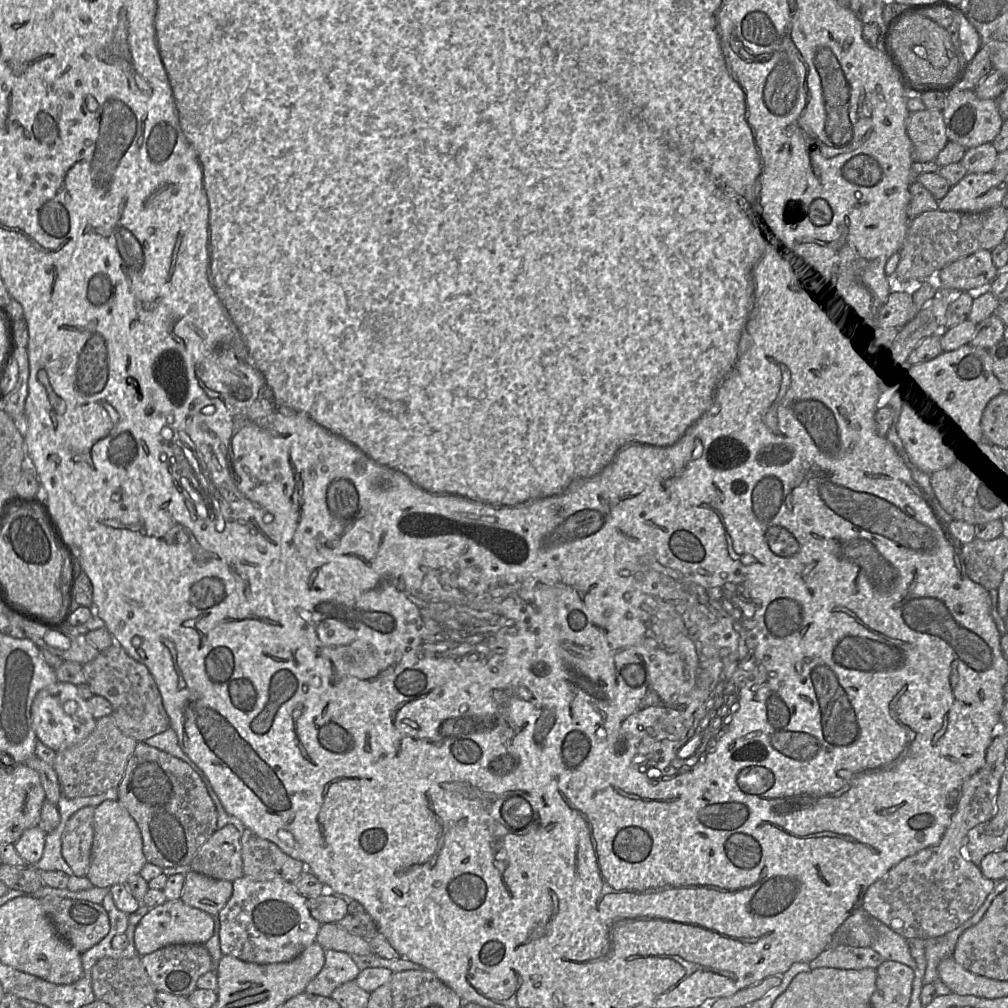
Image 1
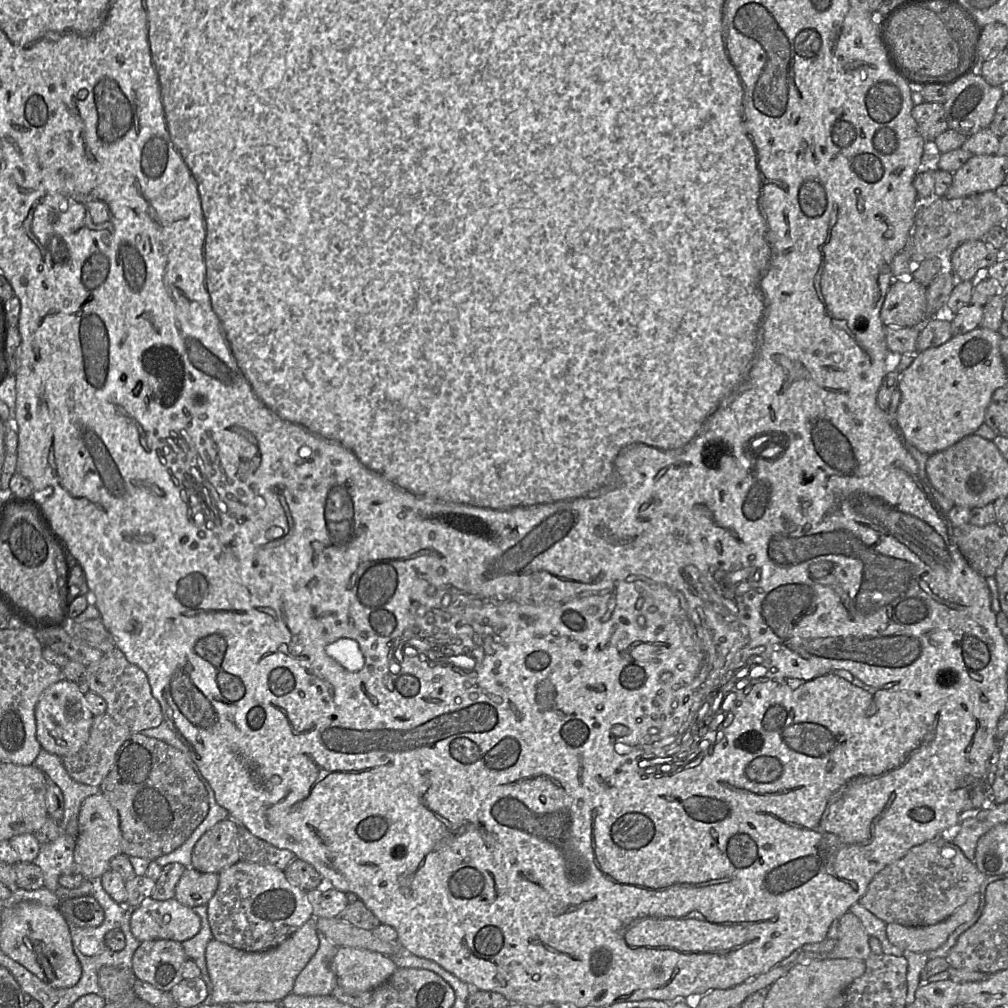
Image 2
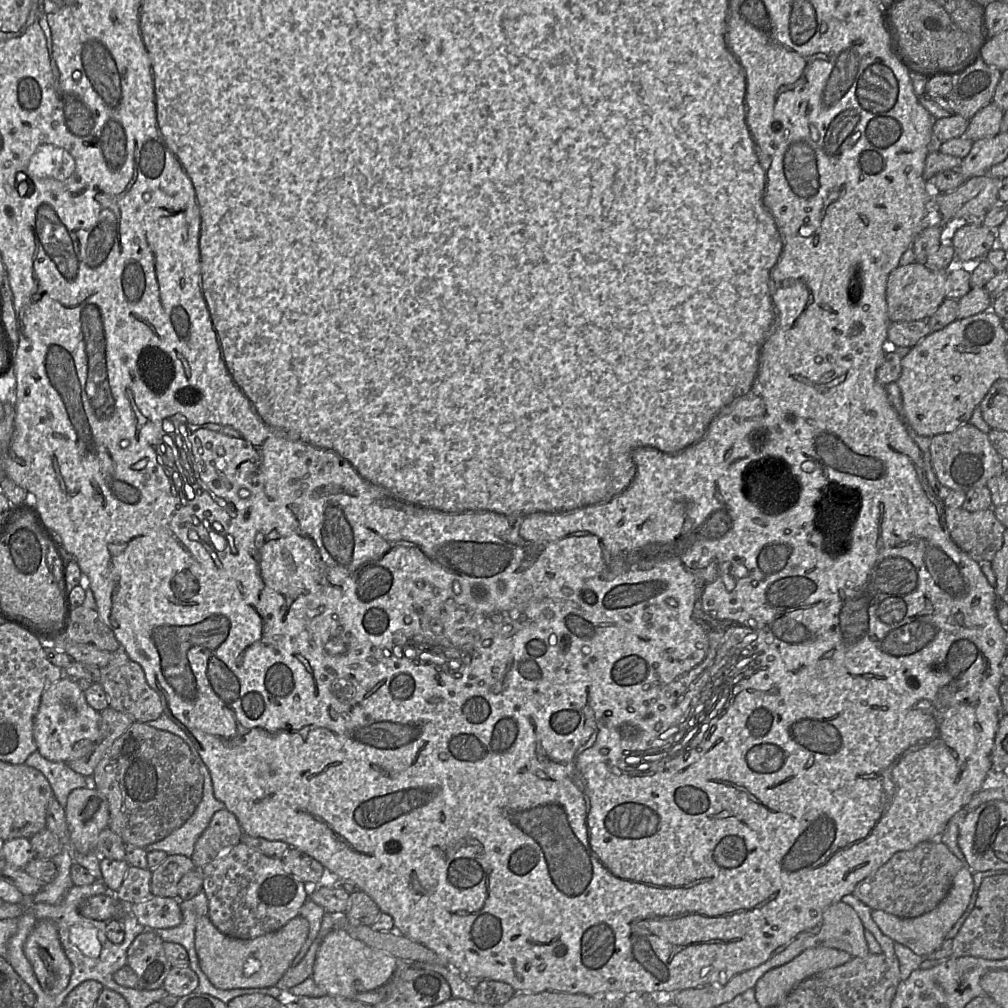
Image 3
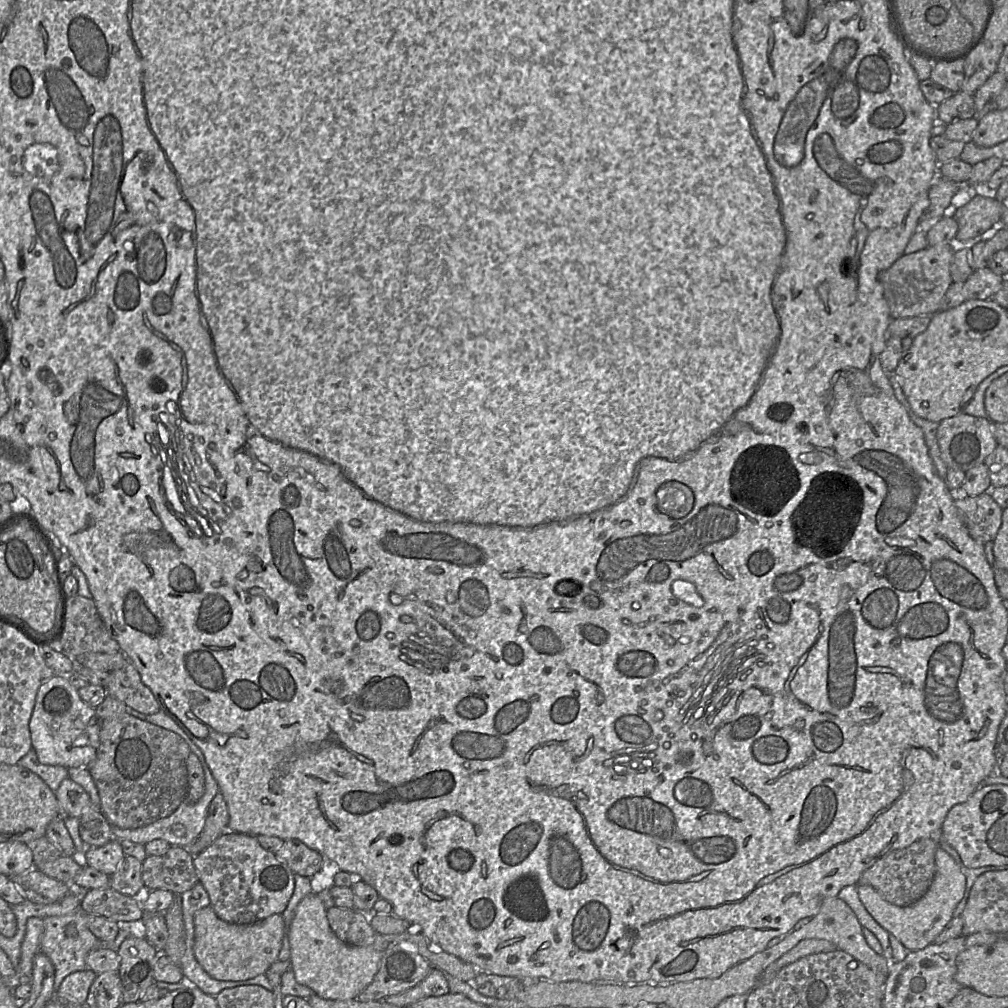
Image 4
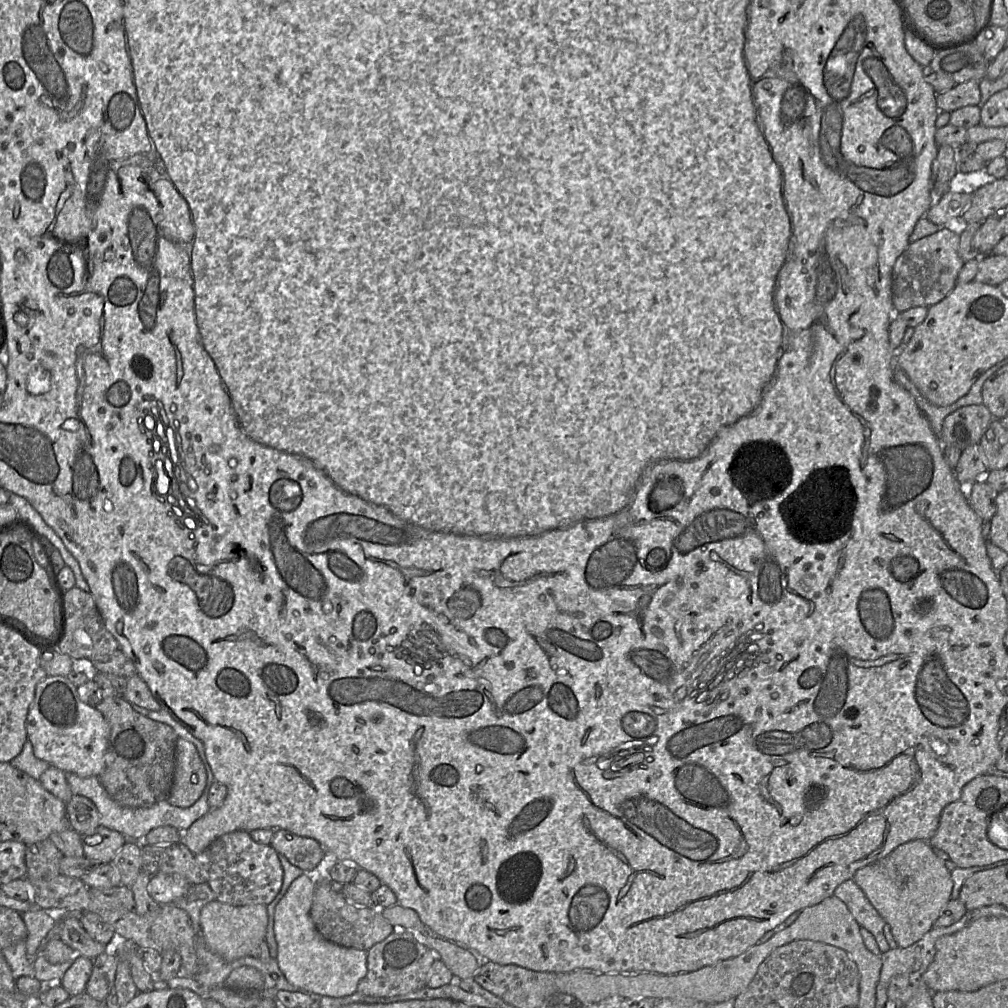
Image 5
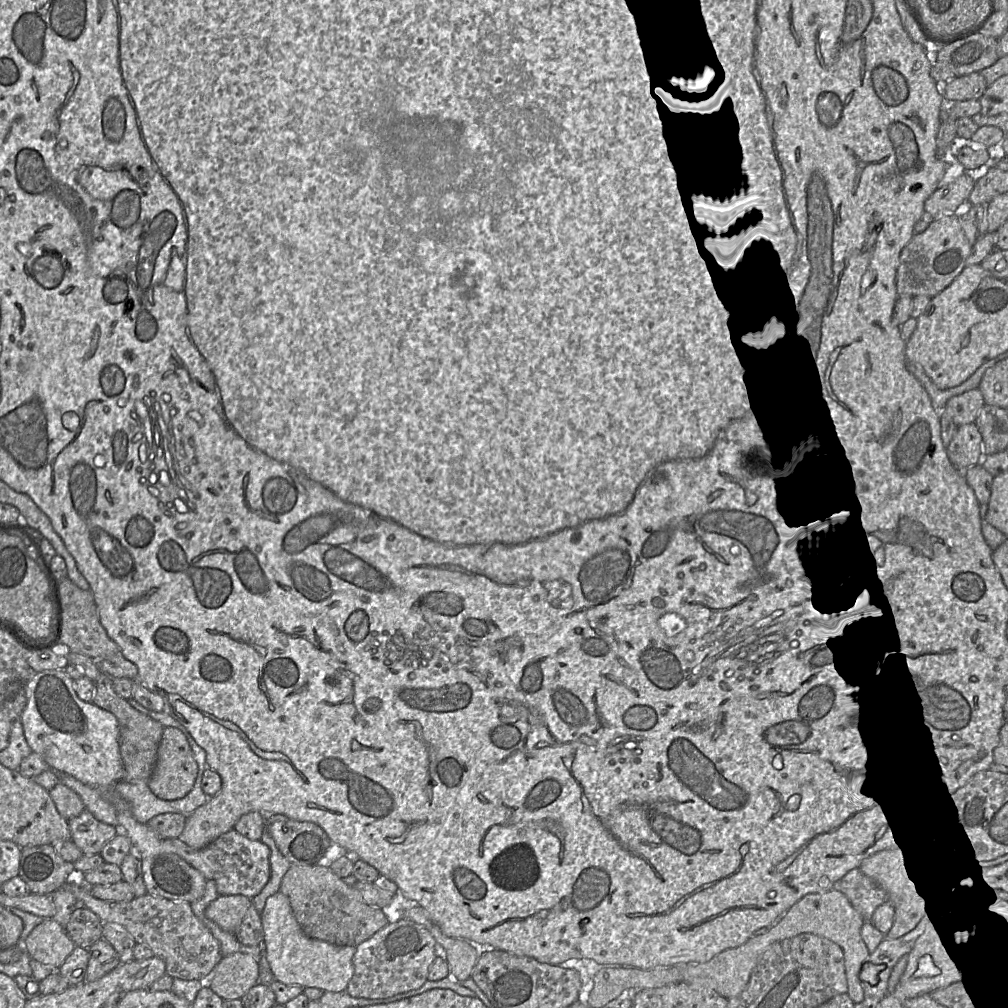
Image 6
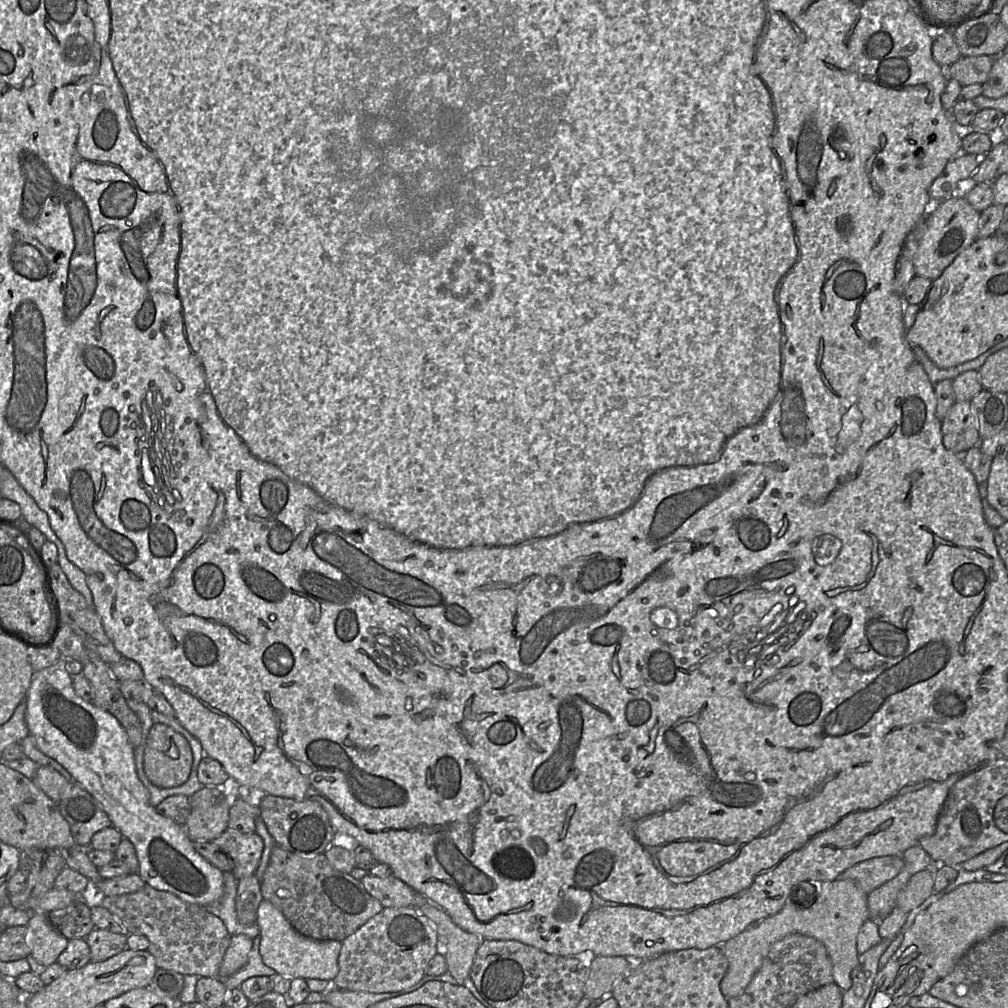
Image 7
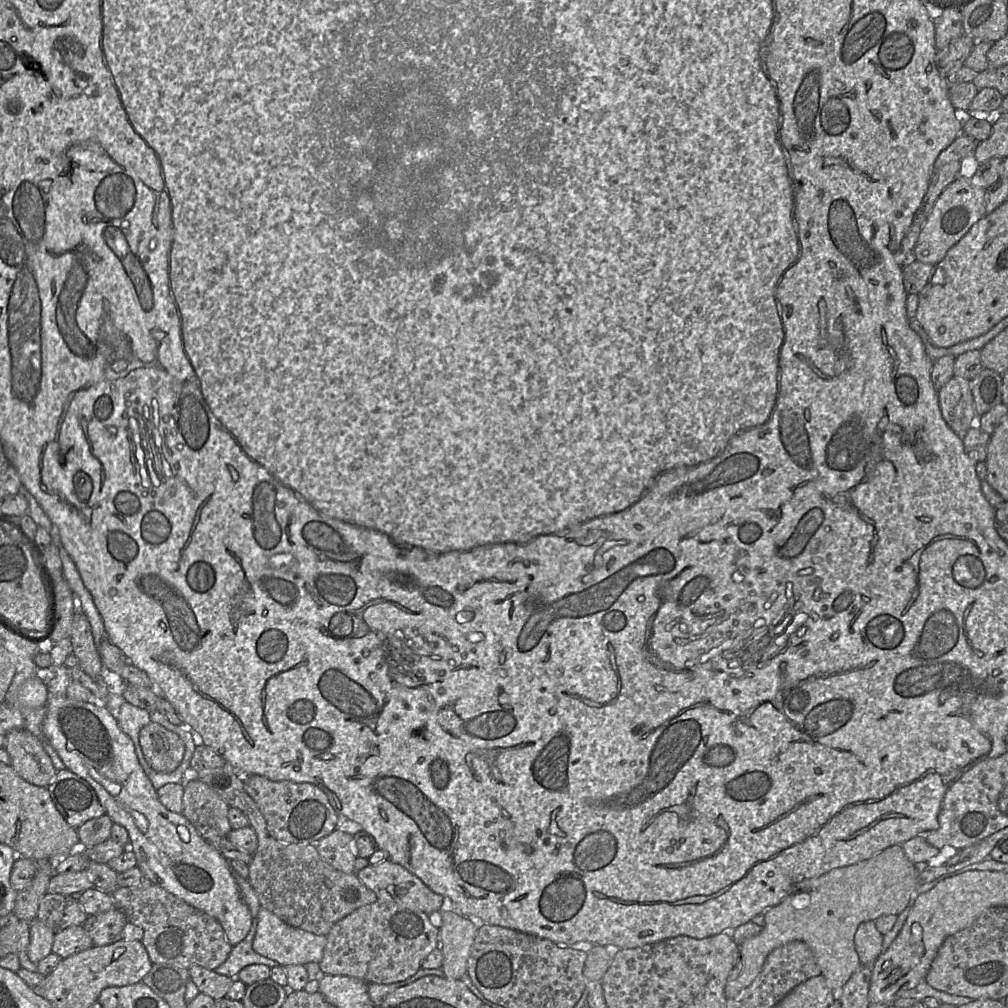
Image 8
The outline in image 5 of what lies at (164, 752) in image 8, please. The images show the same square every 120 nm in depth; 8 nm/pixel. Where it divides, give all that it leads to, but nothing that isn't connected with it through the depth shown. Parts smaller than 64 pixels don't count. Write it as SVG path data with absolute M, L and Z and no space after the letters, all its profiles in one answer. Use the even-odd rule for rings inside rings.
M179 737L176 742L174 779L167 802L181 808L192 806L201 797L206 779L206 771L195 746Z

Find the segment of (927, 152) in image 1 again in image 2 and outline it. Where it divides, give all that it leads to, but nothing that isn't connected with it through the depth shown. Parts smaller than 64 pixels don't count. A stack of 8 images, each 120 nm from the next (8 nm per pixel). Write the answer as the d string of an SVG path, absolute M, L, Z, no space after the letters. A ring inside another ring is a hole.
M923 102L913 107L912 116L928 144L933 144L935 138L948 129L943 104Z

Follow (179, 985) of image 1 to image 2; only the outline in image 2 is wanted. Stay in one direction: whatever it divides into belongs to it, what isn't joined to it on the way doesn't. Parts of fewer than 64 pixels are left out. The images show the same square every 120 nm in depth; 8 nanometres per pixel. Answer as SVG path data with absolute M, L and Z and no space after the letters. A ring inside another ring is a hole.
M152 940L140 942L132 957L132 971L137 979L170 992L184 978L183 965L189 959L181 942Z

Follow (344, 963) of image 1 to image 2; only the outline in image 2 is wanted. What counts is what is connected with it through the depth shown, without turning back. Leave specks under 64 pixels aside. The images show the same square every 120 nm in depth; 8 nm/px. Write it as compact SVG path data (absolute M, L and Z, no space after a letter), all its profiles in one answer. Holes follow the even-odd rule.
M317 932L319 947L313 959L297 976L292 994L298 996L330 995L338 987L337 978L332 970L332 960L338 947L324 934Z

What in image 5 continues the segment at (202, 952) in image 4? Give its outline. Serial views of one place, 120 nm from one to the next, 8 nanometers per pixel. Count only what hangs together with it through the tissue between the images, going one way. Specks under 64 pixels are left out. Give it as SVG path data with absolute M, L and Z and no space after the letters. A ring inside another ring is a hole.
M215 899L201 909L200 924L210 951L231 962L251 956L252 951L265 941L268 926L267 906L263 904L233 906Z

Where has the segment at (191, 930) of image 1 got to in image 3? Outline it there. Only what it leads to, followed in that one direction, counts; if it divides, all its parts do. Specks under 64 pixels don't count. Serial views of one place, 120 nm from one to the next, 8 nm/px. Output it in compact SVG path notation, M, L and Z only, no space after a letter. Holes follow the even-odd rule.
M151 895L143 901L127 904L129 911L146 930L173 928L183 919L176 898Z

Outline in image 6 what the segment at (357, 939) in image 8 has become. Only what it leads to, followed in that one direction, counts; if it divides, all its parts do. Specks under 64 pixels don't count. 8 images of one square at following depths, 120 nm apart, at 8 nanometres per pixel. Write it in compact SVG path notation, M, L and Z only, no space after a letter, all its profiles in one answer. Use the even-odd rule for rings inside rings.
M406 918L388 922L355 947L354 972L346 992L355 998L379 999L420 988L428 980L430 965L438 951L434 937L424 926Z

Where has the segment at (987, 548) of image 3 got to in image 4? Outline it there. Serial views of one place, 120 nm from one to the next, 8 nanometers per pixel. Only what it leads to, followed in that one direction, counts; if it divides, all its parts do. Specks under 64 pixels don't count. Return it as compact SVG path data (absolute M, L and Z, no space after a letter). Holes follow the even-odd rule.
M990 492L978 496L957 496L955 505L970 536L981 544L993 541L1002 521L1003 509Z

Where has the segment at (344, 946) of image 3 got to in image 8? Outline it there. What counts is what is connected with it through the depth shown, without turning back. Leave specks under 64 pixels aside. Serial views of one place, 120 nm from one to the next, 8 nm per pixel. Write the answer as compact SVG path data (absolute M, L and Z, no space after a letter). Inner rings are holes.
M261 906L257 919L257 930L252 943L256 953L276 961L282 967L290 964L305 965L309 962L319 963L321 961L327 941L326 936L290 926Z

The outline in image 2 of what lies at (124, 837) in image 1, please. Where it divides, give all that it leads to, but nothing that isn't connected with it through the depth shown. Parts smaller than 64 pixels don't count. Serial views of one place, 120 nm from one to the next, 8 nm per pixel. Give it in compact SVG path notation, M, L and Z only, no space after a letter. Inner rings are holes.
M101 793L87 797L79 810L78 835L73 851L75 869L80 872L85 880L102 877L110 870L111 860L122 853L121 830L117 811Z

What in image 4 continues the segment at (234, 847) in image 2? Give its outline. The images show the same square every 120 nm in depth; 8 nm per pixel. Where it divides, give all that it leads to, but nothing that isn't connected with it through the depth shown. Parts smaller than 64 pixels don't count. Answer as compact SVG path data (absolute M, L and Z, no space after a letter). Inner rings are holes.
M219 791L210 802L210 805L208 806L207 818L204 828L200 833L200 835L198 836L198 838L191 844L190 853L194 856L198 855L204 849L212 845L214 841L218 839L221 835L225 833L232 833L228 831L228 823L229 823L229 813L228 813L227 803L223 795Z

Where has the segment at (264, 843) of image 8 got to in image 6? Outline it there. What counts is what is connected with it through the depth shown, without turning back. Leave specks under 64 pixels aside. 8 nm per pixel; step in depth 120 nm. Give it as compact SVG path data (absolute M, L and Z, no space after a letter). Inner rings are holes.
M291 864L282 878L279 892L289 899L293 914L306 936L333 945L356 947L389 922L382 909L365 903L361 894L336 876L330 867Z

